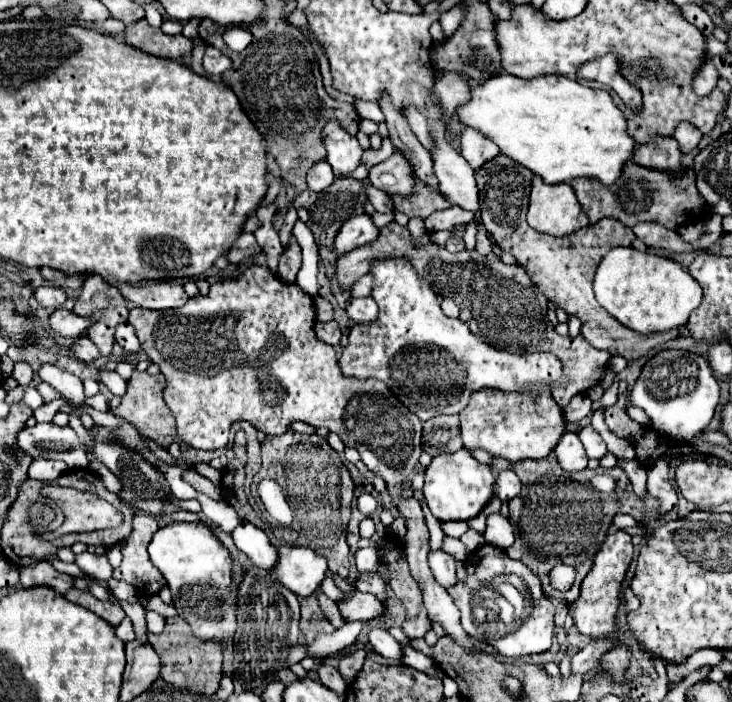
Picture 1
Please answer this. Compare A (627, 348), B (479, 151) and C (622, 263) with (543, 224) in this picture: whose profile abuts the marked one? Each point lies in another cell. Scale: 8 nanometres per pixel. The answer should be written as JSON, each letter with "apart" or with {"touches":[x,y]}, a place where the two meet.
{"A":{"touches":[542,231]},"B":"apart","C":"apart"}

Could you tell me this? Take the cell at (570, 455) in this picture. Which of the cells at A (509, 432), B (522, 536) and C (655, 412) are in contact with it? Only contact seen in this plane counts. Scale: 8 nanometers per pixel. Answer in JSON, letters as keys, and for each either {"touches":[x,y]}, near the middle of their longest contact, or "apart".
{"A":{"touches":[557,442]},"B":{"touches":[563,468]},"C":"apart"}

